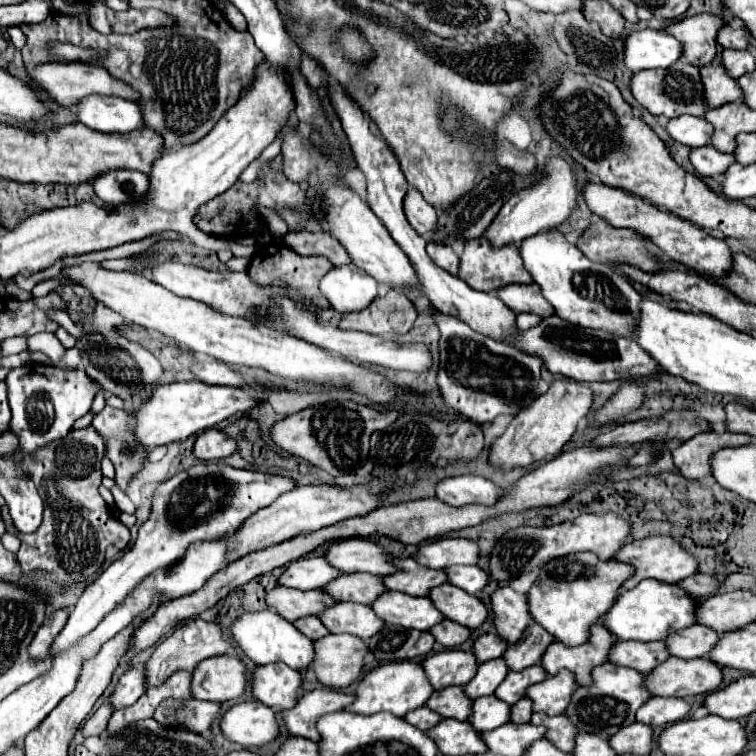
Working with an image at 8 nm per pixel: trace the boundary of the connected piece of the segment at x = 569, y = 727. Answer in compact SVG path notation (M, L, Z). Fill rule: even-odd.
M536 712L532 716L532 724L546 726L548 728L546 738L550 742L554 742L560 750L564 750L564 752L574 750L574 736L578 736L578 730L574 730L574 724L564 714L562 716L546 716L542 712Z

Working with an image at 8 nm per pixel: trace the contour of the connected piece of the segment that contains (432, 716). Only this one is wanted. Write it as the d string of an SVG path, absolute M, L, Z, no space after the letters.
M422 706L422 708L412 710L410 714L406 714L406 716L404 716L404 720L406 720L406 722L410 722L412 726L416 726L416 728L420 728L420 730L428 732L430 728L434 728L434 726L442 720L442 716L440 716L440 714L436 714L434 710L430 710L428 706Z

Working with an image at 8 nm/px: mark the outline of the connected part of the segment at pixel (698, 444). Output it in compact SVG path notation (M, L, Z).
M702 432L672 452L674 466L684 478L710 476L710 458L716 450L722 450L726 446L742 446L748 442L754 442L754 438L748 434Z

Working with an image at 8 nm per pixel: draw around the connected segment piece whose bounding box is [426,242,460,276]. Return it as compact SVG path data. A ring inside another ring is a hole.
M430 242L430 244L426 246L426 252L428 252L428 256L430 256L440 268L444 268L446 272L450 272L450 274L454 274L454 276L458 274L460 258L458 258L458 254L456 254L450 246Z

